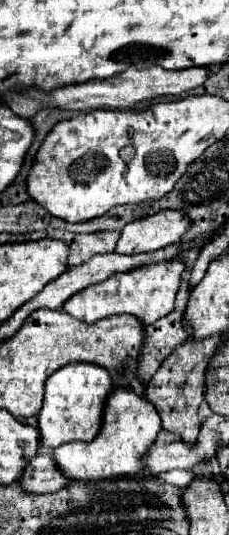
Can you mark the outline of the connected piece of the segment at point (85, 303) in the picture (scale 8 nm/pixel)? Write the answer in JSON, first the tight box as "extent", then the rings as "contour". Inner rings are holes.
{"extent":[64,258,186,324],"contour":[[[174,258],[172,262],[152,262],[148,266],[138,266],[138,270],[112,274],[112,278],[88,286],[86,290],[80,290],[72,298],[68,298],[64,310],[84,322],[96,322],[112,314],[130,314],[142,324],[152,324],[174,310],[174,298],[180,288],[184,270],[186,264],[182,262],[182,258]]]}

